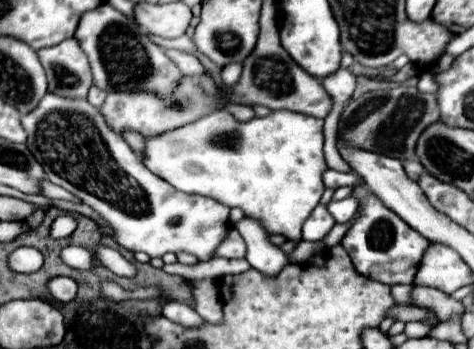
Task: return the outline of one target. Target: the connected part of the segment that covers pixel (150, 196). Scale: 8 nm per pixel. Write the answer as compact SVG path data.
M46 93L40 101L40 105L22 117L22 125L28 133L28 147L32 155L42 163L48 181L54 185L64 187L82 203L90 205L104 221L108 221L114 229L114 239L118 245L126 247L128 251L144 251L150 257L162 257L164 253L192 253L200 261L212 259L214 249L222 243L222 239L228 235L228 213L230 207L204 197L204 195L192 195L182 193L164 179L158 179L158 175L150 173L148 167L142 163L142 159L130 149L130 145L114 133L100 111L92 107L88 101L82 99L64 99L52 93Z

